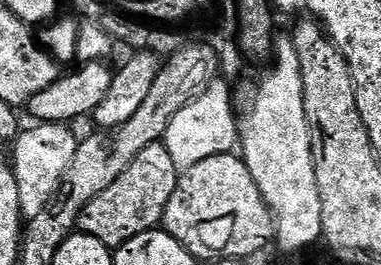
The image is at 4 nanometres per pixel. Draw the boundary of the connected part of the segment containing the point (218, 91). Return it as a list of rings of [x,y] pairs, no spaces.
[[[224,78],[214,80],[195,102],[183,106],[177,118],[167,126],[163,143],[178,170],[195,166],[195,162],[203,162],[203,158],[232,153],[239,144],[239,120],[236,115],[233,117],[233,96],[228,82]]]

